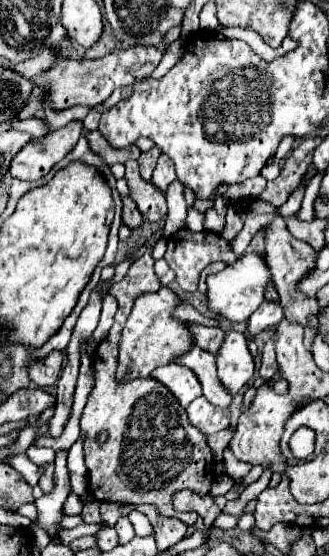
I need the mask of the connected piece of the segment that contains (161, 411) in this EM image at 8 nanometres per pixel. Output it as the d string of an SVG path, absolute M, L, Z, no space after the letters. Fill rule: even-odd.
M150 249L130 267L128 275L110 289L110 295L118 301L118 311L108 337L94 353L96 383L80 417L80 429L86 433L83 444L85 465L88 467L90 491L98 501L124 505L150 503L162 515L178 515L184 523L194 525L198 515L194 511L178 513L174 509L174 495L180 489L192 489L198 495L208 495L214 481L214 457L206 437L196 427L190 427L186 409L156 379L138 377L124 383L116 381L120 333L134 307L134 299L158 289L160 281L154 273ZM98 431L108 431L110 437L106 443L96 443Z

